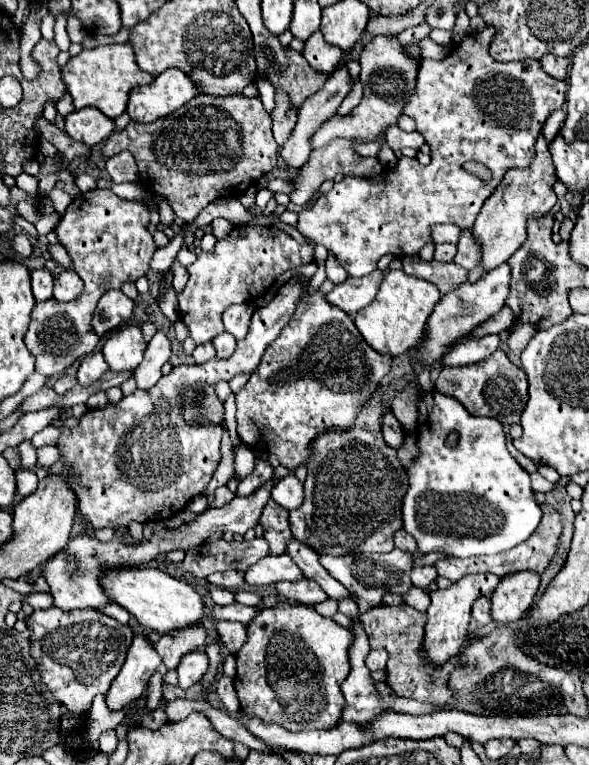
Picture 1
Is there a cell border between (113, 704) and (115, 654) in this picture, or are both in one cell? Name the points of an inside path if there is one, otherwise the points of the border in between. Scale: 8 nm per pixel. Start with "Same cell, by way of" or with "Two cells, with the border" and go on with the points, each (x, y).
Two cells, with the border (105, 697), (108, 695), (116, 676), (121, 672), (135, 632)

